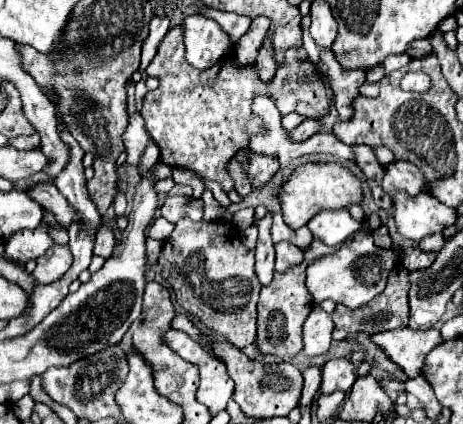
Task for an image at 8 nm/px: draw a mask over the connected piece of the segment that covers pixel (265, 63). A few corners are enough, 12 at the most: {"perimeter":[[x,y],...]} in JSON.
{"perimeter":[[271,38],[258,51],[255,63],[264,84],[270,84],[277,68]]}

